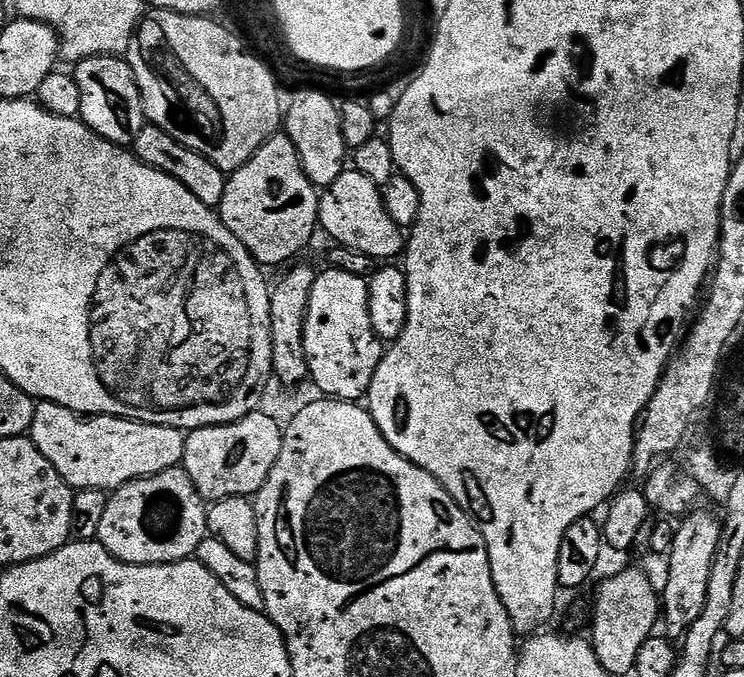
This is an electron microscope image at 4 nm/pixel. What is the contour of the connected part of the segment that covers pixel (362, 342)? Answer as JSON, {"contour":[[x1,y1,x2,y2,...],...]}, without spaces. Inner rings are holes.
{"contour":[[328,266,325,272,321,271,317,275,306,314,304,345,308,359,308,374,311,383,316,383,316,388,320,391,317,393,333,400,351,400,353,402,363,401,367,397,370,382,386,351,385,345,376,335,374,326,370,322,367,279,347,273,338,266]]}

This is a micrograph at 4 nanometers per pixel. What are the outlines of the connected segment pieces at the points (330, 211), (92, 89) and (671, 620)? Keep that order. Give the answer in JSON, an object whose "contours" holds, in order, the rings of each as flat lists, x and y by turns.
{"contours":[[[346,170,338,178,338,182,334,182,329,188,323,189,320,198,320,218,319,227,328,231,328,236,337,245,350,248,377,262,392,262,396,255,399,257,406,248,405,233,396,225,394,218,390,218,390,214,384,205,384,194,381,185,370,182,370,178,366,178,366,174,358,174,355,170]],[[95,56,75,61,74,75,82,93,79,119,111,144,135,145,138,134,146,127,144,103,134,78,134,70,124,56]],[[693,511,683,517,675,529,671,551,666,556,668,577,662,584,662,624,668,627,667,635,673,641,683,641,684,635,698,622,710,586,710,566,716,557,720,541,721,521,708,512]]]}

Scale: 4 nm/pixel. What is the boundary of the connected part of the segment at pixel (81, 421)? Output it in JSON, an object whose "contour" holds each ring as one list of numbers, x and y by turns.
{"contour":[[41,400,34,410,30,439,69,488,115,490,132,480,177,467,184,459,185,433,161,424,123,420,121,416,86,416,52,400]]}

